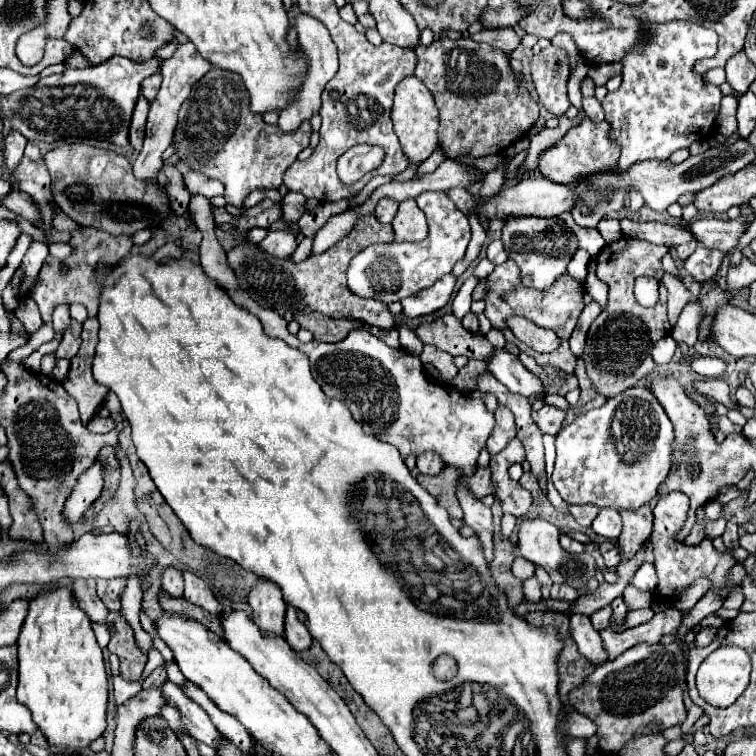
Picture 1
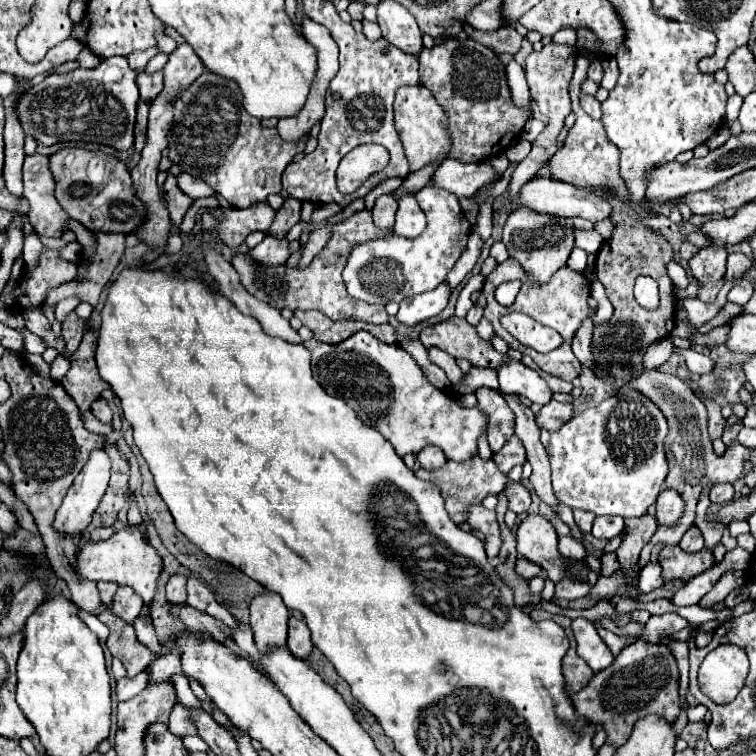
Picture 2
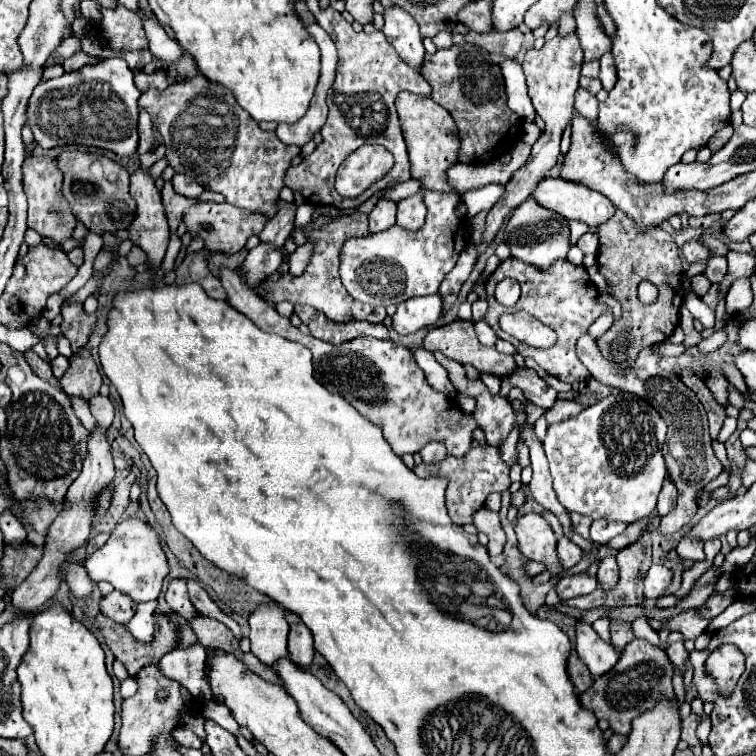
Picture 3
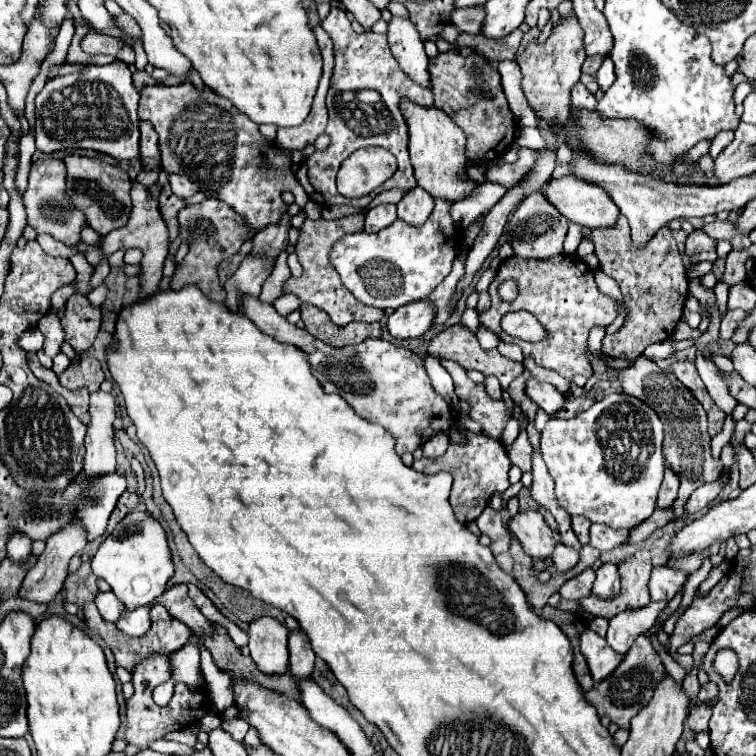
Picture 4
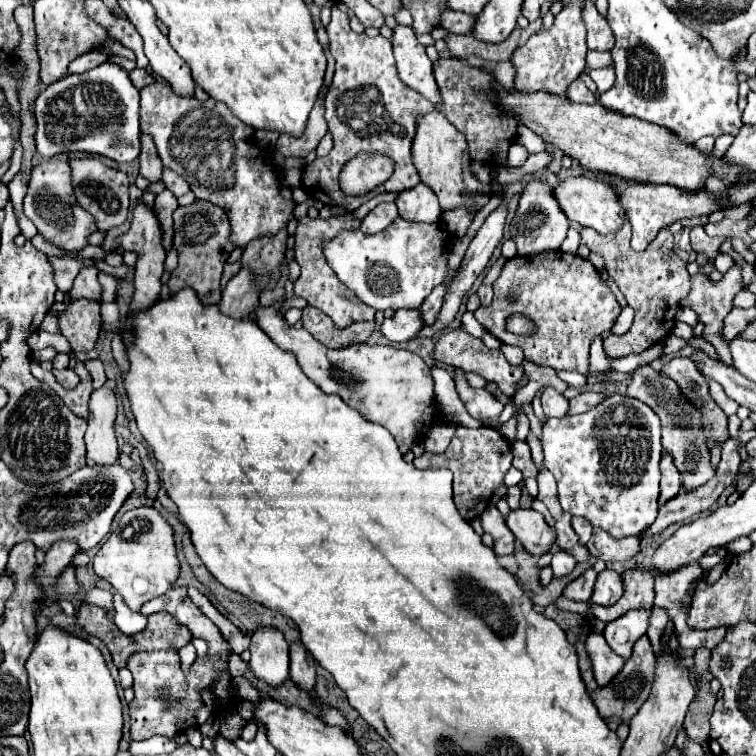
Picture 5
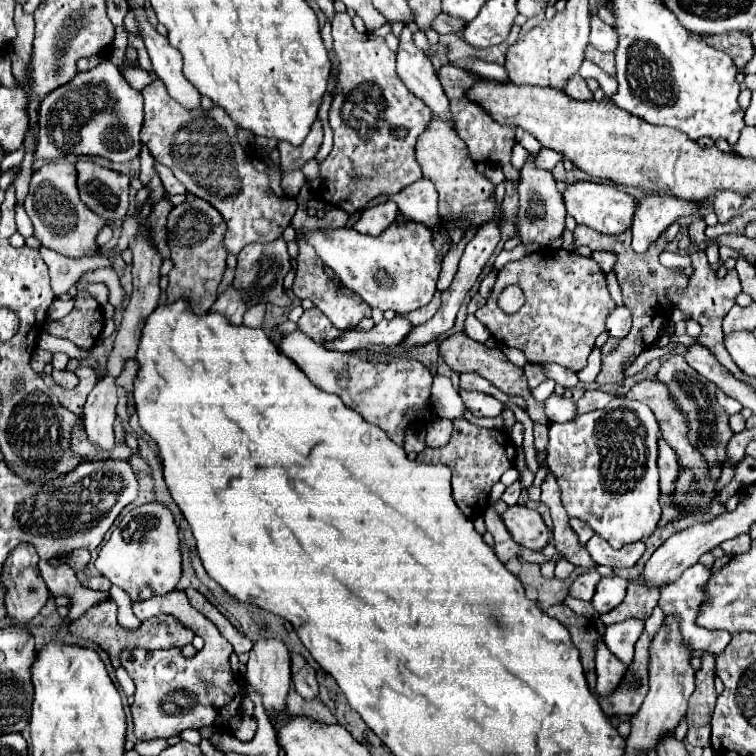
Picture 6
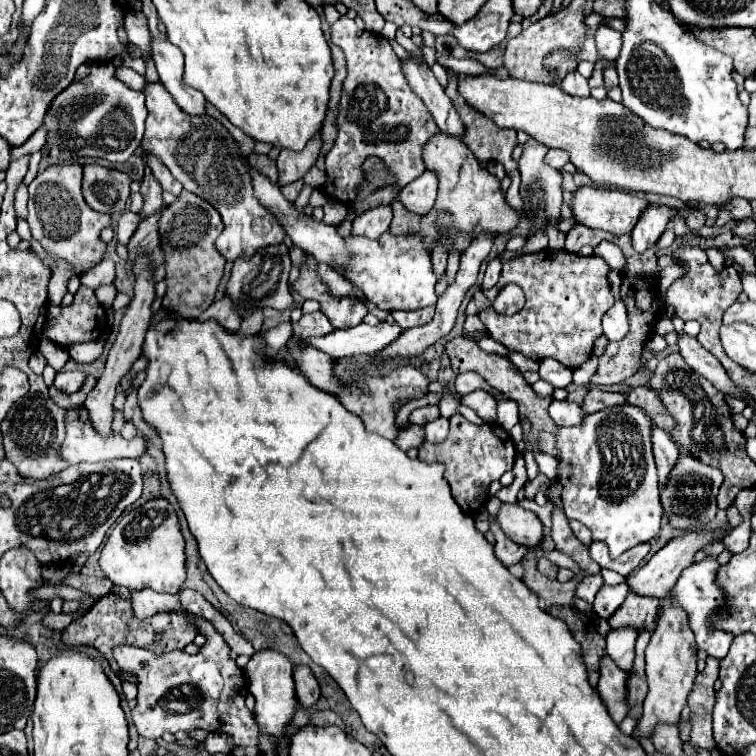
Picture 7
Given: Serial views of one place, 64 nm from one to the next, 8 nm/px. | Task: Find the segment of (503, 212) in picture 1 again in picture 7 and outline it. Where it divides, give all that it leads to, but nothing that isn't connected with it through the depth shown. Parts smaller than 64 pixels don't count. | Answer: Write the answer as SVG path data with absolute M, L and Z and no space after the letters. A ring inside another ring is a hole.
M582 186L572 196L572 212L578 224L584 224L596 230L606 230L612 234L630 234L638 218L648 206L650 202L642 196L638 197L637 194L622 192L622 190L604 190L604 188L594 188L594 186Z

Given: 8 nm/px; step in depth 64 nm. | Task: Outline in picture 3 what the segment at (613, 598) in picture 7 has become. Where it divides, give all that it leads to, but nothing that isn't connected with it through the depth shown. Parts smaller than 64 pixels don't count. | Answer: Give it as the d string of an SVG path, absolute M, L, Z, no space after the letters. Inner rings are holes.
M608 556L608 558L600 560L600 568L598 568L596 580L600 584L598 586L600 590L612 590L618 584L618 564L616 564L616 558Z

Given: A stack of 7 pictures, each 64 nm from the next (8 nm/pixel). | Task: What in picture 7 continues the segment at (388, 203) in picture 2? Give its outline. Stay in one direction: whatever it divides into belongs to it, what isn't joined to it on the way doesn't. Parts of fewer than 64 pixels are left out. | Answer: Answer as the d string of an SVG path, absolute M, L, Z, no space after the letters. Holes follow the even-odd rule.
M380 206L364 212L362 216L356 216L352 222L352 234L354 236L366 236L370 240L380 238L392 220L392 208L390 206Z

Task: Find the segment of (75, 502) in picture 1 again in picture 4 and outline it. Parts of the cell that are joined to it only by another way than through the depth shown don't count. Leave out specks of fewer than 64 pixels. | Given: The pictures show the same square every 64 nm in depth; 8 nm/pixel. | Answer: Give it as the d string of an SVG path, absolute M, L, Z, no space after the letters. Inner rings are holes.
M90 394L90 418L92 420L86 432L84 476L96 476L116 470L116 448L112 428L112 422L116 418L116 404L112 394ZM68 524L68 528L62 528L58 534L50 536L48 542L46 542L46 550L44 554L38 558L38 562L28 570L24 582L22 582L22 588L18 592L20 598L26 598L26 600L32 600L32 602L52 602L54 596L62 590L62 584L68 576L68 562L74 554L80 554L82 550L86 548L86 542L84 542L84 528L80 526L74 526L74 524Z

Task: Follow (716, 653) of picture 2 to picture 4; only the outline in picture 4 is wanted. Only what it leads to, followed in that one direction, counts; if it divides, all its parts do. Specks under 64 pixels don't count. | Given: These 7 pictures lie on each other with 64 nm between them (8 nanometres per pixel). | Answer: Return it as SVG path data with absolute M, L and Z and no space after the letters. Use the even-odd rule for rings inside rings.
M720 650L716 654L714 664L716 664L716 670L724 676L724 680L732 680L732 676L736 674L736 668L738 668L738 660L732 650Z

